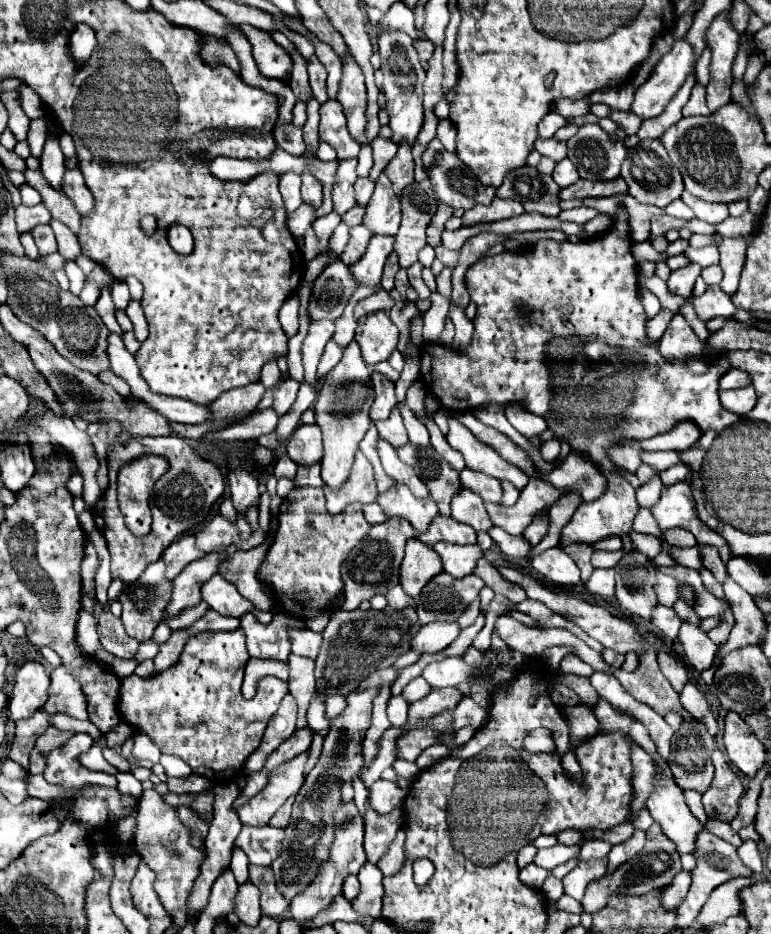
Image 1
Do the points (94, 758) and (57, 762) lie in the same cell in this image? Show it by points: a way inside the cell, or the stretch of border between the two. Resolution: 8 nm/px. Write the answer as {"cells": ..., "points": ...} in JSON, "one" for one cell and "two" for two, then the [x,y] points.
{"cells":"two","points":[[94,739],[91,748],[80,753],[77,762],[80,764],[80,767],[85,767],[88,771],[102,772],[104,775],[116,777]]}

